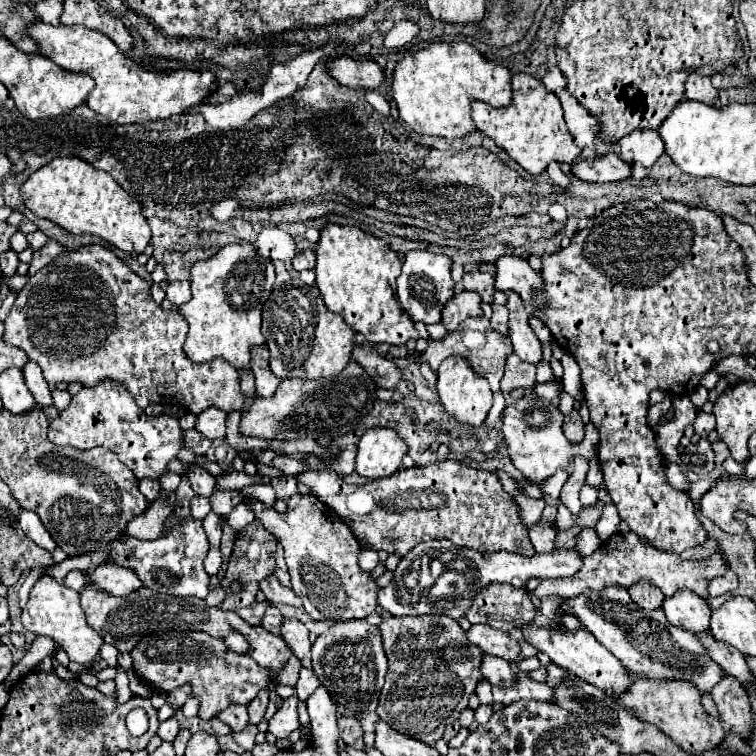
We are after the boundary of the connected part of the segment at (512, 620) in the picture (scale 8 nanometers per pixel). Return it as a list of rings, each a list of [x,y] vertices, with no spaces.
[[[492,584],[488,590],[484,588],[476,596],[466,618],[472,624],[490,624],[492,628],[502,628],[502,632],[510,632],[514,628],[530,624],[536,618],[536,608],[530,602],[526,588],[514,588],[514,586],[508,586],[508,584]]]

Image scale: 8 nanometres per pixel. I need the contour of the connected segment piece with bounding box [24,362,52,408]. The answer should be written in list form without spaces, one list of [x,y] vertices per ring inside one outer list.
[[[28,362],[24,366],[24,376],[26,376],[26,384],[32,392],[32,396],[36,398],[36,402],[42,406],[42,408],[48,408],[52,406],[52,394],[50,394],[50,388],[48,388],[48,382],[42,378],[42,370],[36,362]]]

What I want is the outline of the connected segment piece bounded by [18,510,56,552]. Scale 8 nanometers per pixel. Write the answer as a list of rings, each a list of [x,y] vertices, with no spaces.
[[[22,510],[22,512],[20,512],[20,518],[18,518],[18,524],[20,524],[20,528],[24,530],[24,534],[26,534],[36,546],[42,546],[42,548],[48,550],[48,552],[52,552],[52,550],[56,548],[56,542],[54,542],[52,536],[46,532],[46,528],[42,526],[40,518],[38,518],[34,512]]]

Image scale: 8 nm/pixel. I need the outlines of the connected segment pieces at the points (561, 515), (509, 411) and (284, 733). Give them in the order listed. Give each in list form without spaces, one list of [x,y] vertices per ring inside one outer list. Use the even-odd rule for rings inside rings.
[[[558,504],[558,516],[556,516],[556,520],[554,520],[556,530],[558,530],[558,532],[568,530],[570,526],[574,526],[574,520],[576,520],[576,516],[574,516],[574,514],[570,516],[570,510],[568,510],[564,504]]]
[[[526,392],[520,400],[510,402],[502,412],[502,438],[506,442],[506,456],[512,464],[530,480],[542,482],[550,478],[558,468],[568,470],[574,456],[582,455],[588,460],[596,457],[599,434],[591,426],[591,438],[584,438],[578,444],[570,444],[562,434],[564,414],[546,398],[538,398],[534,392]]]
[[[298,696],[286,698],[284,704],[278,708],[278,712],[270,718],[268,732],[272,732],[276,738],[288,738],[294,730],[298,730],[300,722],[296,706],[298,706]]]

